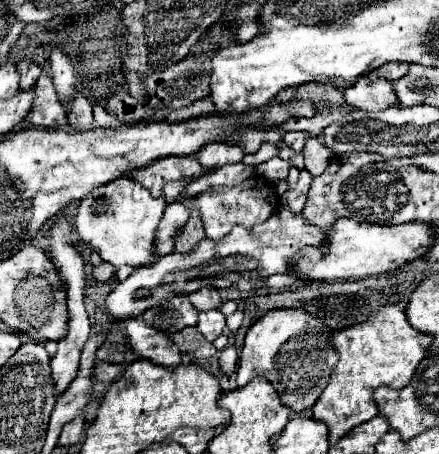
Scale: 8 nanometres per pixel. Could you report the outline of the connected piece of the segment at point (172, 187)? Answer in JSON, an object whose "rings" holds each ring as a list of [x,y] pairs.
{"rings":[[[180,180],[180,181],[170,181],[164,187],[164,194],[166,202],[174,202],[176,200],[177,191],[185,188],[186,182],[191,182],[191,180]]]}

